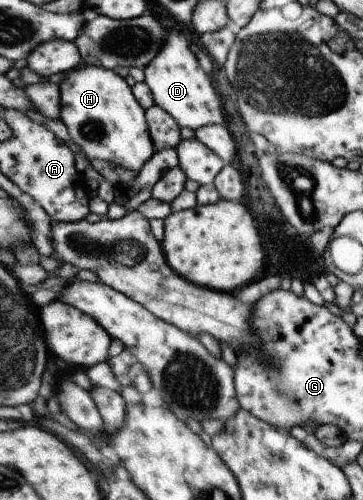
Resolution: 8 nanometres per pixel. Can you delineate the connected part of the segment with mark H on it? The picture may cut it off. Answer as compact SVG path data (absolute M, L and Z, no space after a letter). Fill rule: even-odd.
M82 64L60 77L58 84L62 91L59 119L69 129L72 143L79 145L90 160L128 167L139 174L157 151L146 110L126 79L106 67Z

